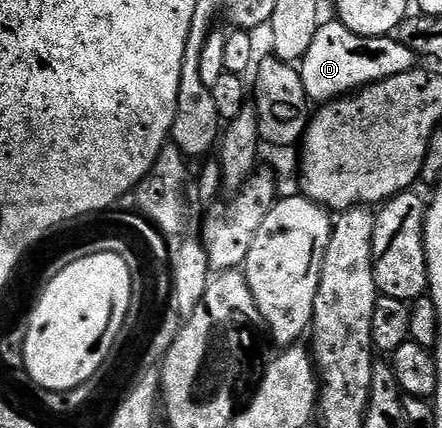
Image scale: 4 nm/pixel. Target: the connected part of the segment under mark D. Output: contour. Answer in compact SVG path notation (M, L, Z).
M336 19L320 25L317 35L313 35L313 44L309 46L309 51L305 51L298 71L301 75L301 83L307 92L308 102L326 103L338 101L340 97L354 94L360 89L367 88L368 85L376 85L378 81L393 79L393 75L405 75L409 70L416 68L416 65L417 55L412 49L405 47L405 43L401 43L398 36L362 37L349 31L349 27L345 27Z

